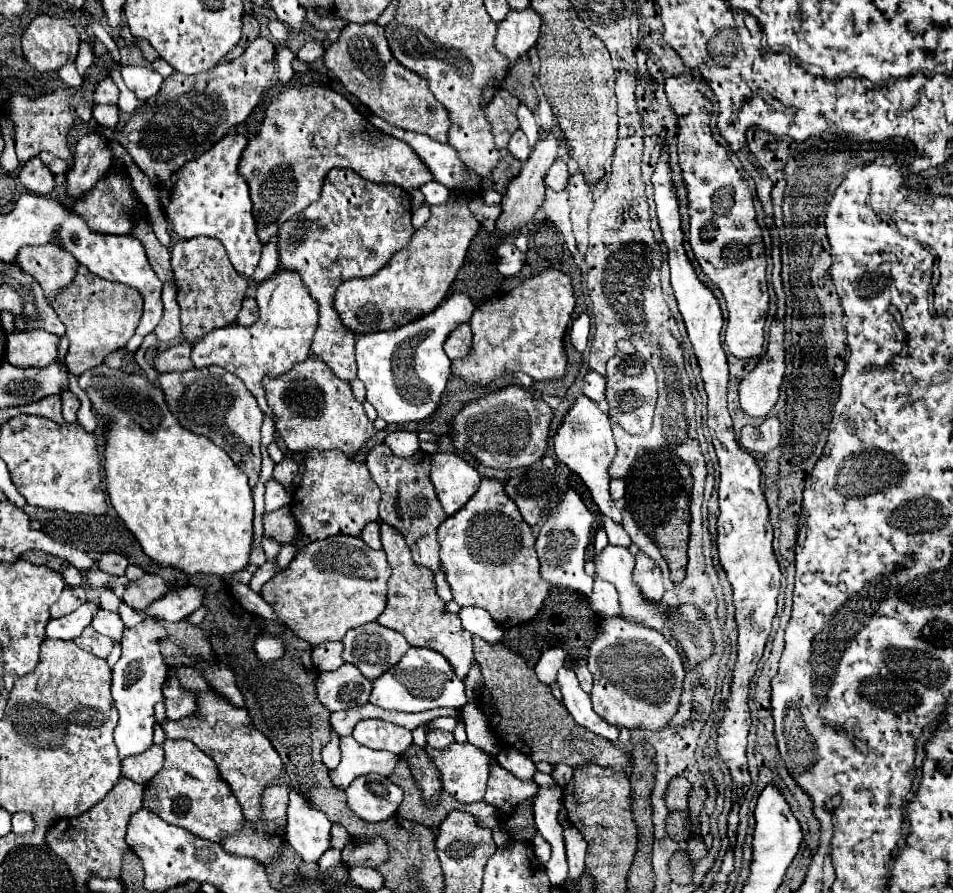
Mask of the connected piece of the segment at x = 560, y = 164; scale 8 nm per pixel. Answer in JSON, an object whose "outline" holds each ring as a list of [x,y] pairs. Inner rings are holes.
{"outline":[[[555,160],[553,166],[551,166],[549,172],[547,172],[545,184],[547,184],[547,188],[551,188],[551,190],[555,190],[555,192],[561,192],[561,190],[565,190],[569,178],[571,178],[571,174],[569,174],[569,170],[567,170],[567,164],[565,164],[563,160]]]}

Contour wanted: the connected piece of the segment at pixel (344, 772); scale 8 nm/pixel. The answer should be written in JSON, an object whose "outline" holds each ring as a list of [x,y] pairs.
{"outline":[[[351,736],[341,738],[339,746],[341,746],[341,764],[335,770],[329,770],[329,774],[335,788],[341,788],[341,790],[345,790],[353,778],[367,772],[379,772],[389,776],[393,774],[399,762],[397,754],[365,748],[357,744],[357,740],[353,740]]]}

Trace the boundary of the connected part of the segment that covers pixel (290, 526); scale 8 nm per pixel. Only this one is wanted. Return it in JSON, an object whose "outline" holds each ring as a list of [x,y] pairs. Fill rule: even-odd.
{"outline":[[[289,508],[265,514],[263,524],[265,524],[265,536],[273,538],[279,544],[291,544],[297,538],[297,524],[293,524],[293,514]]]}

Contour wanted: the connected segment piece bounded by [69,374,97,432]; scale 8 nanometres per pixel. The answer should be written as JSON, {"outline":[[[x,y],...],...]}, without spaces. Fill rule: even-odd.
{"outline":[[[71,374],[69,378],[71,378],[71,388],[69,388],[69,390],[75,392],[75,394],[81,398],[81,408],[79,408],[79,412],[77,412],[77,422],[79,422],[85,430],[93,432],[93,430],[97,428],[97,418],[95,418],[95,414],[93,414],[93,410],[91,410],[91,404],[89,404],[87,392],[79,388],[79,384],[77,384],[77,376]]]}

